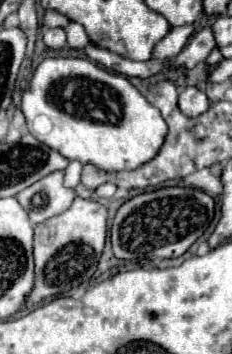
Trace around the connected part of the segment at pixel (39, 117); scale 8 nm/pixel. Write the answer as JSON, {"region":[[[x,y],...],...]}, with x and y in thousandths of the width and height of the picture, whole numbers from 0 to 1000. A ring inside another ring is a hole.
{"region":[[[198,164],[155,192],[95,271],[95,322],[164,401],[250,424],[293,452],[422,469],[440,486],[586,480],[647,458],[707,390],[716,345],[552,220],[362,164]]]}

